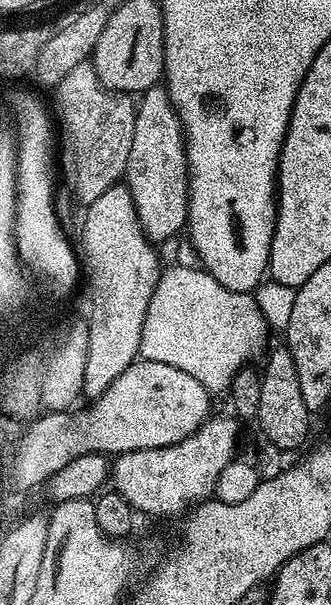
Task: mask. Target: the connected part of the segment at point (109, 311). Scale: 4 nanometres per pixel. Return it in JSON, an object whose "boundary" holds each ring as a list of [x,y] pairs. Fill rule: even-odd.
{"boundary":[[[126,185],[110,186],[97,200],[90,202],[86,210],[81,258],[85,263],[85,278],[91,281],[91,322],[87,326],[89,348],[83,394],[94,400],[140,357],[142,325],[158,286],[161,265],[155,251],[158,249],[143,230]]]}

